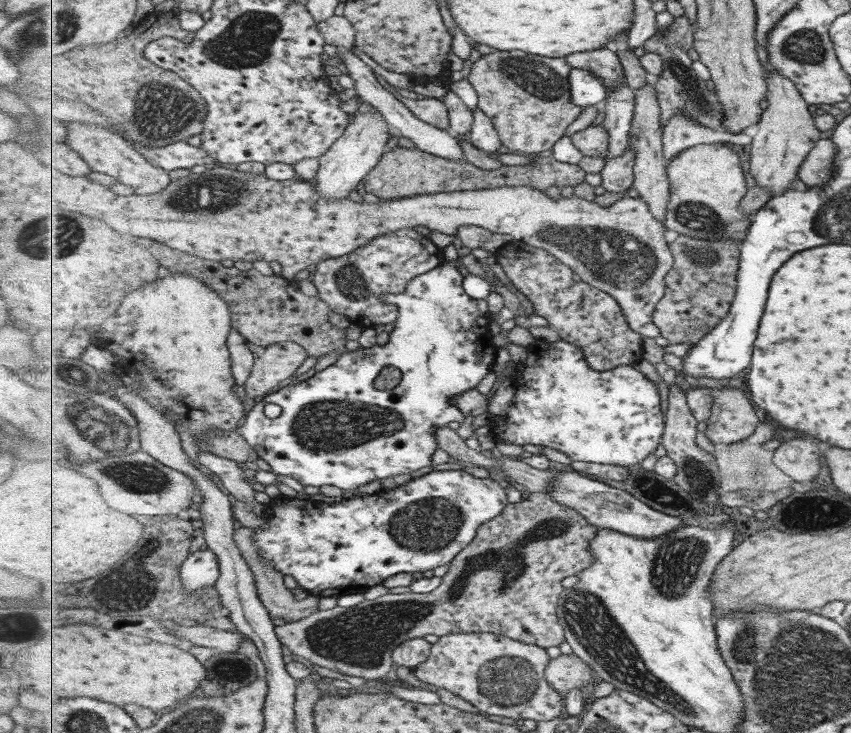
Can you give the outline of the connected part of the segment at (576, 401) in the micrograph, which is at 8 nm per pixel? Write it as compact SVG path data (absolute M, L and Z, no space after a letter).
M561 338L560 340L557 340L557 342L536 342L534 345L528 347L527 353L526 359L520 365L522 373L520 373L518 380L516 381L517 390L510 403L509 412L503 416L489 416L487 424L492 428L497 443L505 442L505 444L518 444L519 446L525 446L525 444L548 446L549 448L562 451L569 456L572 461L617 465L627 468L642 463L649 455L653 454L653 452L657 450L657 446L662 443L665 434L666 418L663 418L663 410L661 410L661 396L659 396L657 385L646 378L643 372L639 372L639 370L633 368L632 365L621 366L607 371L593 369L593 367L589 365L589 361L585 359L583 349L577 347L575 344L570 344L569 341L562 340Z

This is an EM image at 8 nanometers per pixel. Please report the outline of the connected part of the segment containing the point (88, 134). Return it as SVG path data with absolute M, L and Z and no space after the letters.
M68 122L69 136L65 143L73 149L90 166L93 171L102 172L117 178L121 183L134 189L136 195L153 195L161 193L172 182L169 171L159 167L148 158L145 158L125 137L115 134L103 126L97 124L85 124L85 122Z

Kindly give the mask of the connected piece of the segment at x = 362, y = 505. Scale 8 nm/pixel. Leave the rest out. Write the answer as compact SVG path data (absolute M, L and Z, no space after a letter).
M441 470L439 472L427 473L419 478L411 479L399 487L393 489L381 489L376 493L362 496L361 494L353 495L347 499L342 499L337 503L320 503L319 501L312 501L311 499L297 499L295 497L281 497L273 498L265 506L266 525L257 528L255 531L255 544L259 548L259 554L271 564L275 566L281 574L285 576L292 576L294 580L303 588L310 591L311 595L322 596L347 596L347 594L361 594L377 584L383 584L387 578L397 576L401 572L425 572L425 570L435 570L439 566L450 564L461 551L464 551L477 538L477 531L480 530L481 525L489 522L489 520L499 516L509 504L507 498L507 489L503 488L499 482L491 480L491 478L477 478L469 472L464 470Z

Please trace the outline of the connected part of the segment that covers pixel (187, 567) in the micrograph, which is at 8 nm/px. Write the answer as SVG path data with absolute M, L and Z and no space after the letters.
M209 548L195 551L181 566L180 575L187 593L209 585L216 586L221 576L220 558Z

